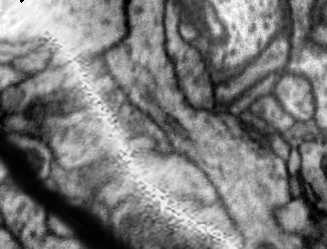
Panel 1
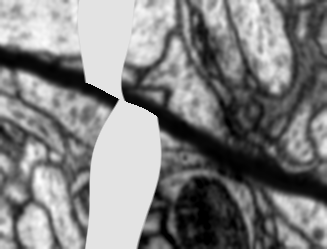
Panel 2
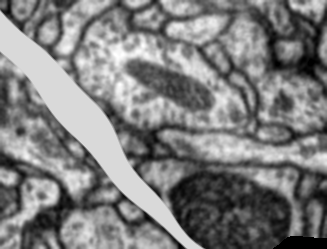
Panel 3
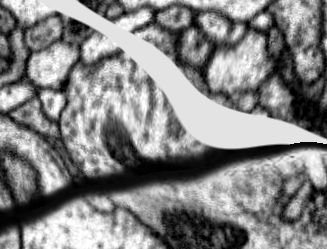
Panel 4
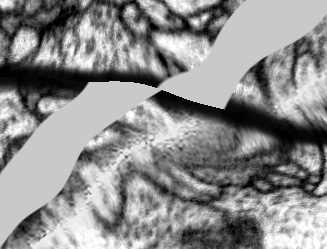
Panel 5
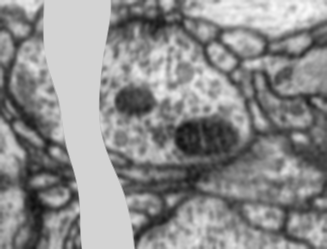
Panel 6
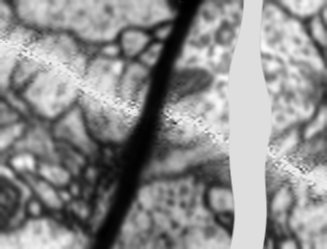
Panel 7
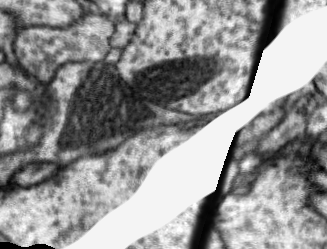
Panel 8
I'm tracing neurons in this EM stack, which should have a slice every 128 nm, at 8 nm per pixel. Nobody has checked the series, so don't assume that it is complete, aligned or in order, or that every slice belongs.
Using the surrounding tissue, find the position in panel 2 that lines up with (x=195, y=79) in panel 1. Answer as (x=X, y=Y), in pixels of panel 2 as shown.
(x=222, y=104)

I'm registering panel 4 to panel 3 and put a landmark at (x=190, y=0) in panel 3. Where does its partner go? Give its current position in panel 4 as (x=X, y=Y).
(x=216, y=24)

